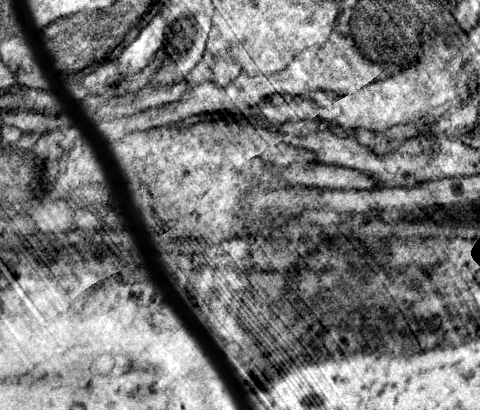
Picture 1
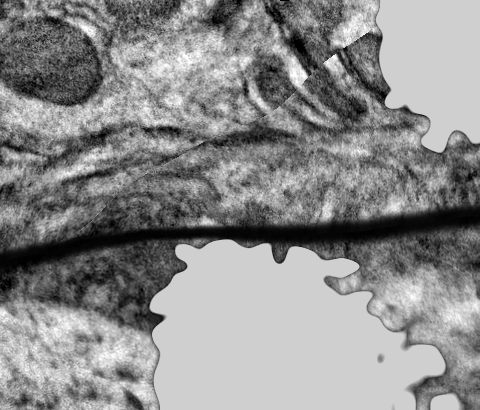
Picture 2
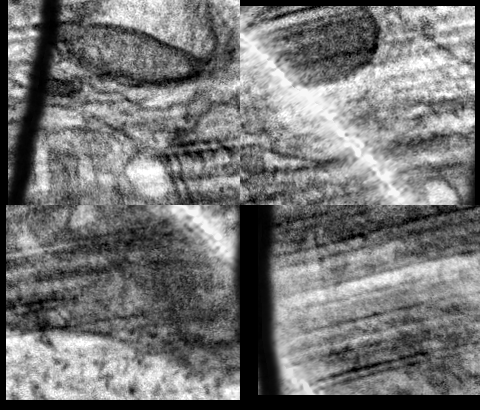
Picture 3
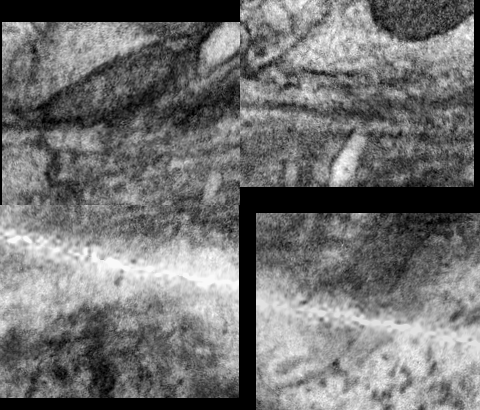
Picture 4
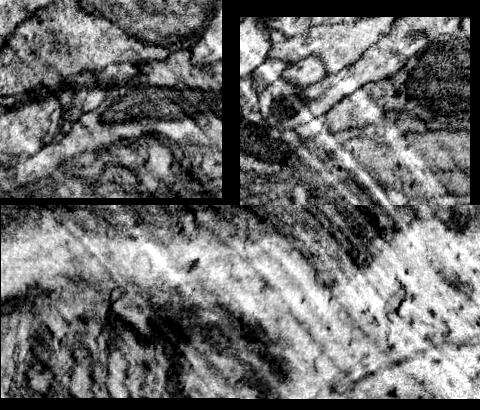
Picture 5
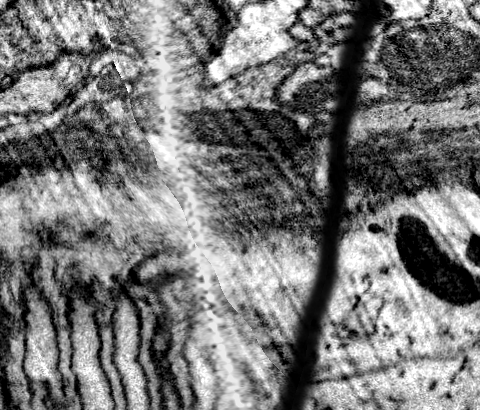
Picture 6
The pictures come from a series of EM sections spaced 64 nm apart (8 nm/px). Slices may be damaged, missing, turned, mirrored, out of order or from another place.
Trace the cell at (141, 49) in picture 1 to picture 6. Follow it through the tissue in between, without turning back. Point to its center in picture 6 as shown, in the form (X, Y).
(255, 41)

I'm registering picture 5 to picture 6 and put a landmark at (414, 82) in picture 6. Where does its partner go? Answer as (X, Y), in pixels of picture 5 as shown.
(439, 101)

